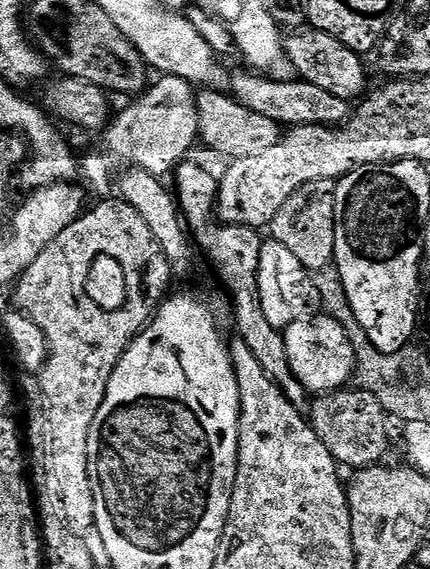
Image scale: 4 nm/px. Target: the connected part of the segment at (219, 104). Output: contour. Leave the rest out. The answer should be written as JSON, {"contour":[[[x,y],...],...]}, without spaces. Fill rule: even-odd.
{"contour":[[[201,88],[196,95],[196,106],[200,124],[199,140],[205,141],[214,152],[221,153],[227,159],[260,155],[281,141],[282,126],[278,122],[248,110],[219,88]]]}

